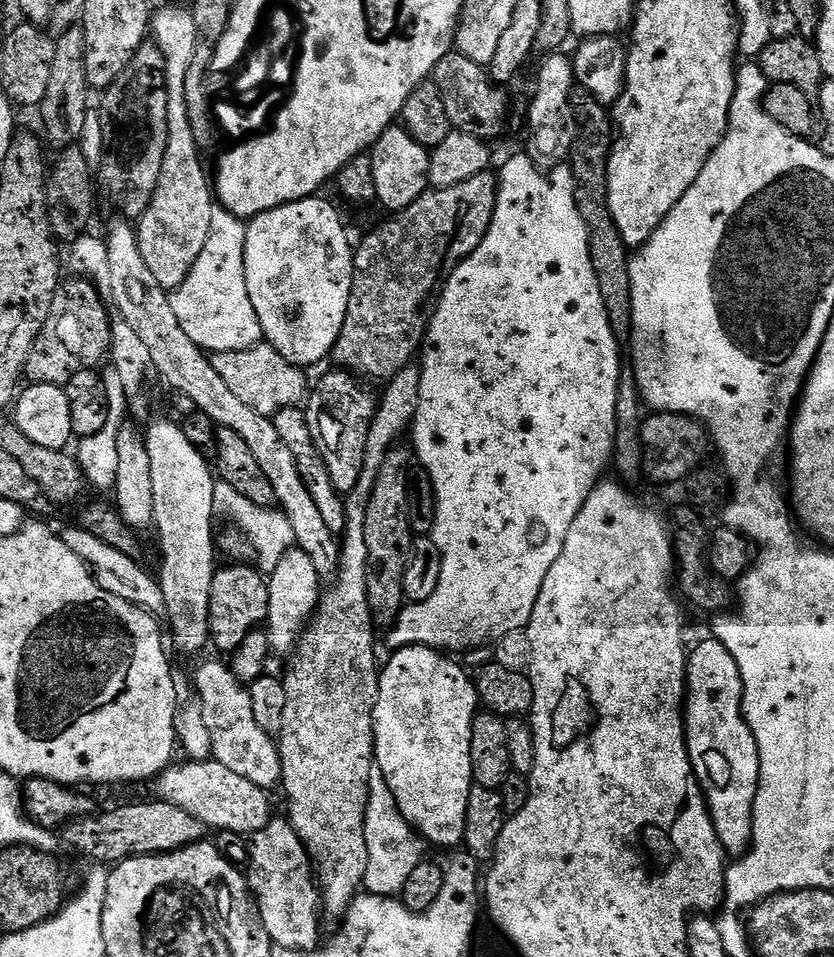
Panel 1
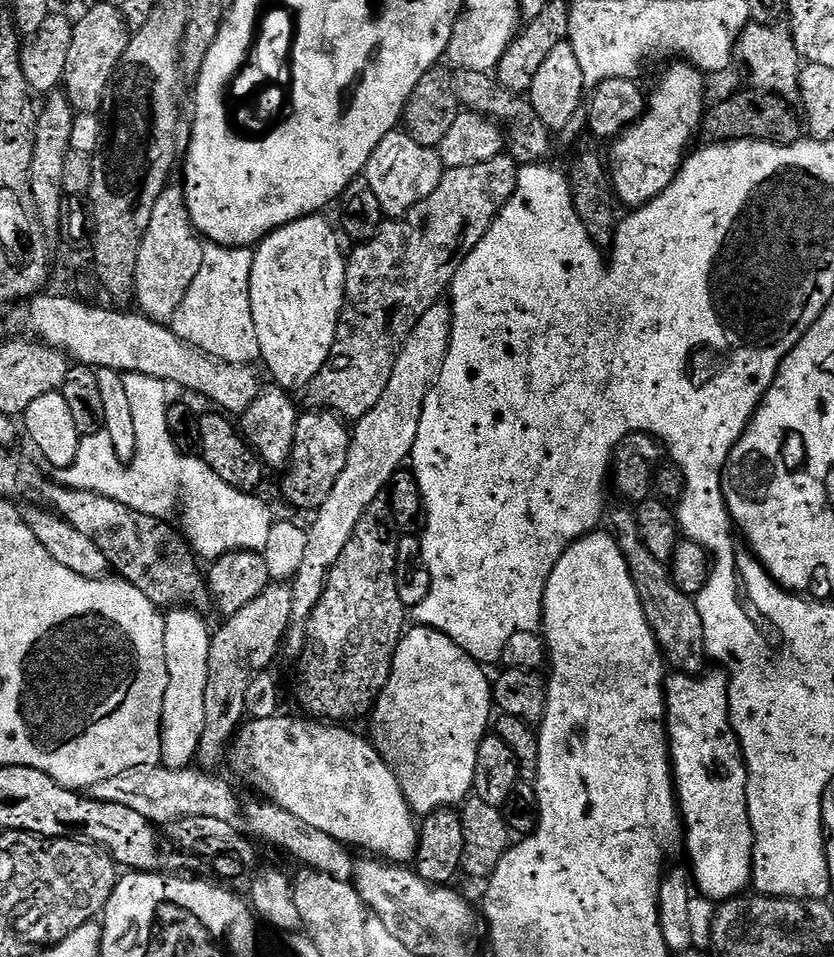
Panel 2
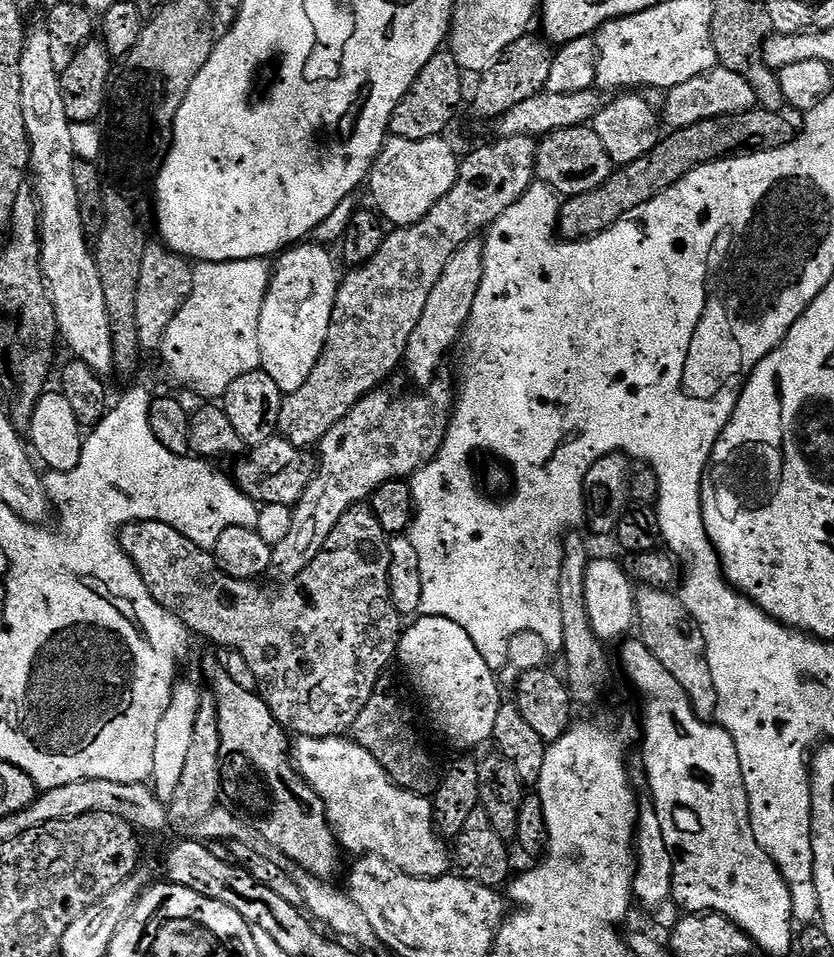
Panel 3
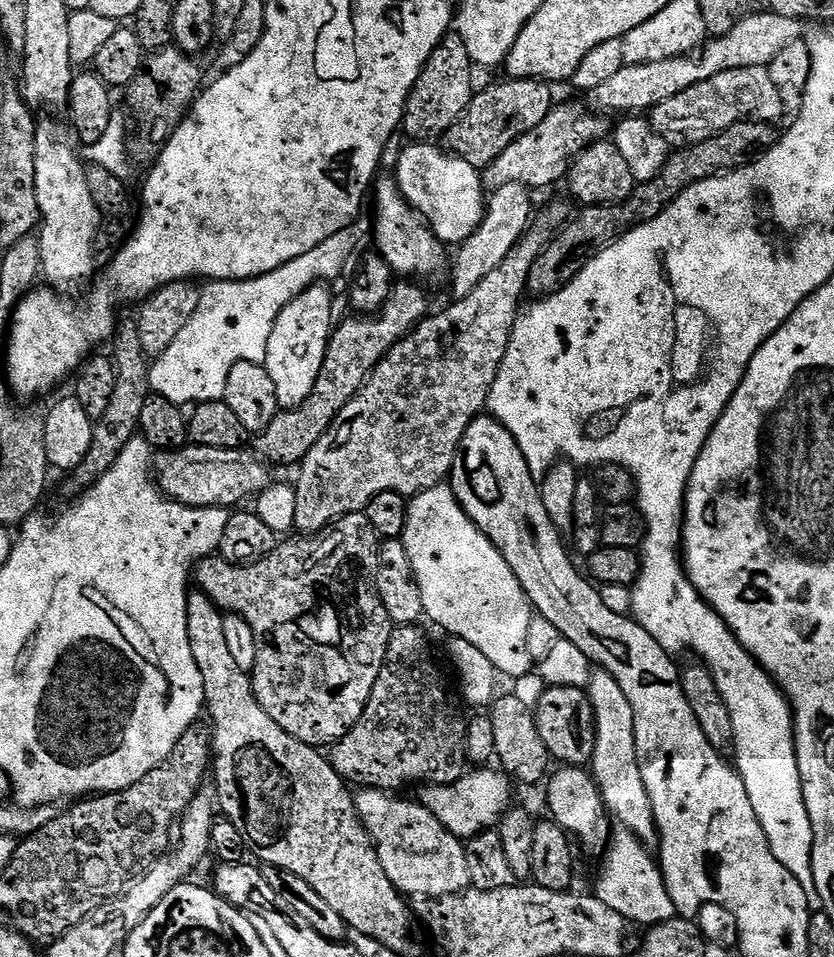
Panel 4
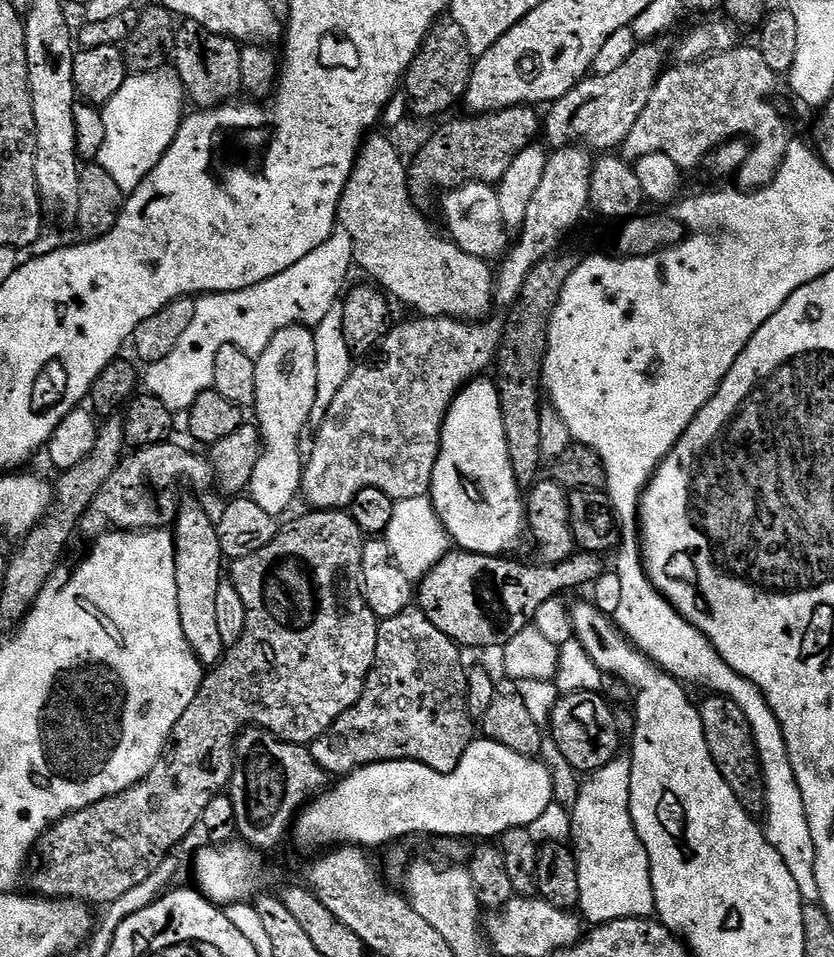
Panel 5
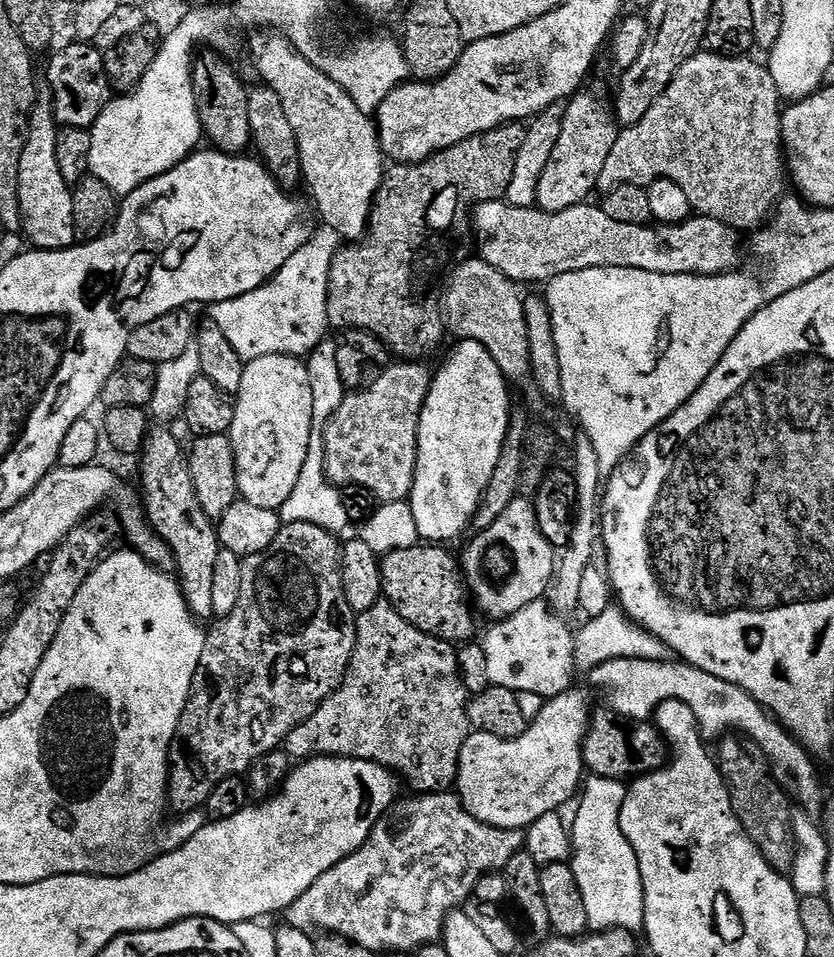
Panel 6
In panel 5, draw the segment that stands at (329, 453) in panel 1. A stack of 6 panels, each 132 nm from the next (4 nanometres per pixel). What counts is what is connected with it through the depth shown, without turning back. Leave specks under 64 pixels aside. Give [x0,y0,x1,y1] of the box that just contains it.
[79,442,214,538]

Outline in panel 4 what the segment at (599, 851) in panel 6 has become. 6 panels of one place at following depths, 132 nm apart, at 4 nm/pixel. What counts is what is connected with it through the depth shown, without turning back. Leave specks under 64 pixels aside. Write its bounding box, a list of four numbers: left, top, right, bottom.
[594,827,677,926]

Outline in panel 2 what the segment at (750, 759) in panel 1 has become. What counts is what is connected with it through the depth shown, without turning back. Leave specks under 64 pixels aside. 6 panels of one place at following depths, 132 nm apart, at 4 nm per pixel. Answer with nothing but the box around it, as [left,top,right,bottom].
[664,670,756,902]

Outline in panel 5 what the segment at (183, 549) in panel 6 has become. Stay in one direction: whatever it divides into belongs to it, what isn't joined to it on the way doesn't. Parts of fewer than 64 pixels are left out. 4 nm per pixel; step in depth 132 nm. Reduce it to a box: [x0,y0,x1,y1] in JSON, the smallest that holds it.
[171,504,226,666]

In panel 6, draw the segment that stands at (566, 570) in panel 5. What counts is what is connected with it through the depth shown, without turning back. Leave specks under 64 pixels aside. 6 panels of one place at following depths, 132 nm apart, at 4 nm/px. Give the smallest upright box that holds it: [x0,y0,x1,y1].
[380,542,477,646]

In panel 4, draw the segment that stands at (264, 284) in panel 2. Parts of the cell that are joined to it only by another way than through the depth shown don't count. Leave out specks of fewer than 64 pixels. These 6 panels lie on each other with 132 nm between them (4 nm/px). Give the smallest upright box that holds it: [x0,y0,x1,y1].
[263,286,334,409]

